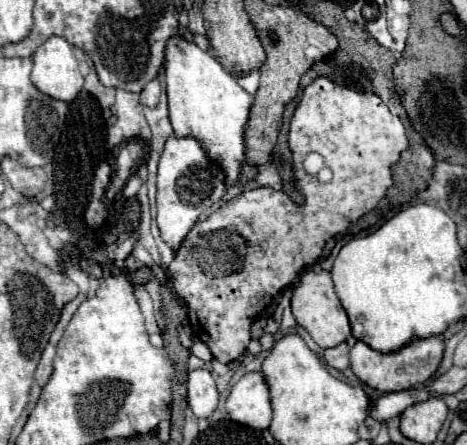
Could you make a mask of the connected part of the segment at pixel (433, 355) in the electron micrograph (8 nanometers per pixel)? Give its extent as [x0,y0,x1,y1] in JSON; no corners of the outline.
[351,337,445,391]

